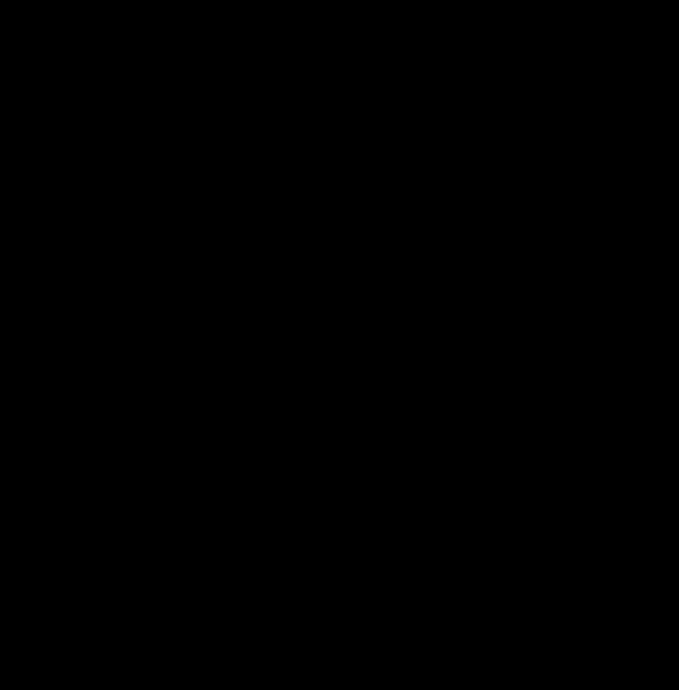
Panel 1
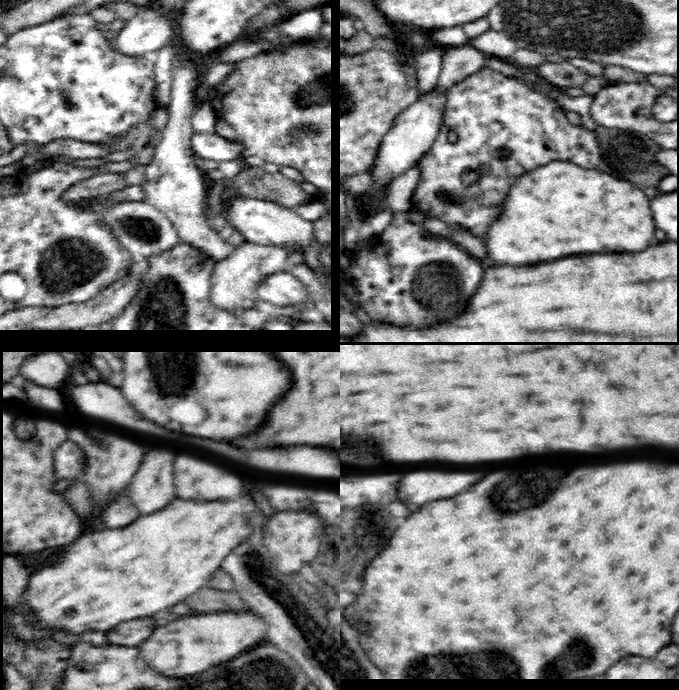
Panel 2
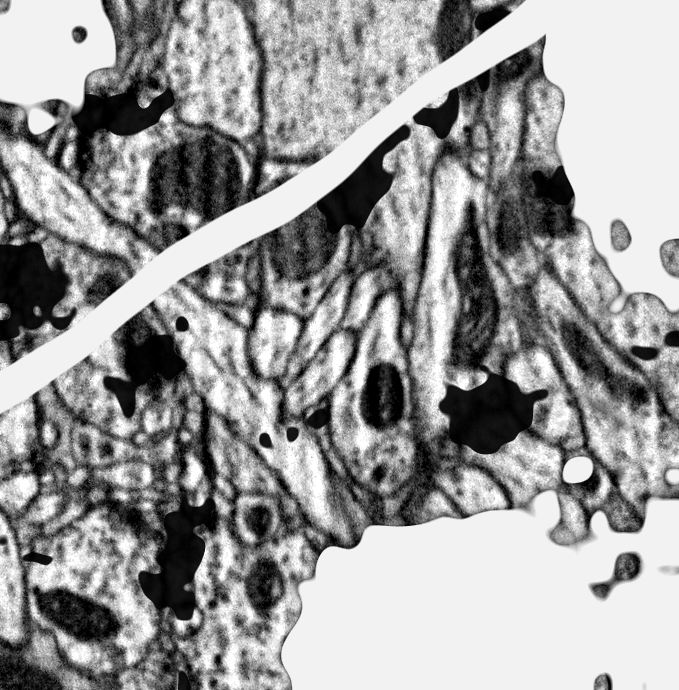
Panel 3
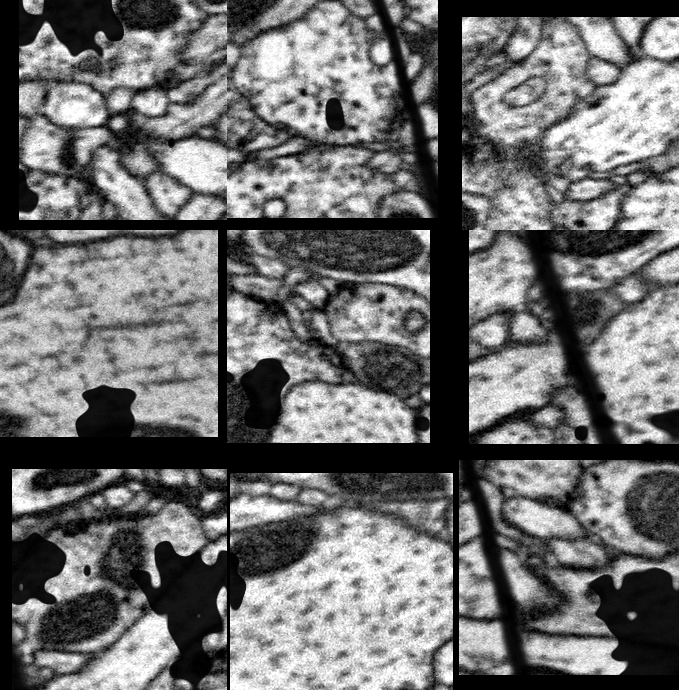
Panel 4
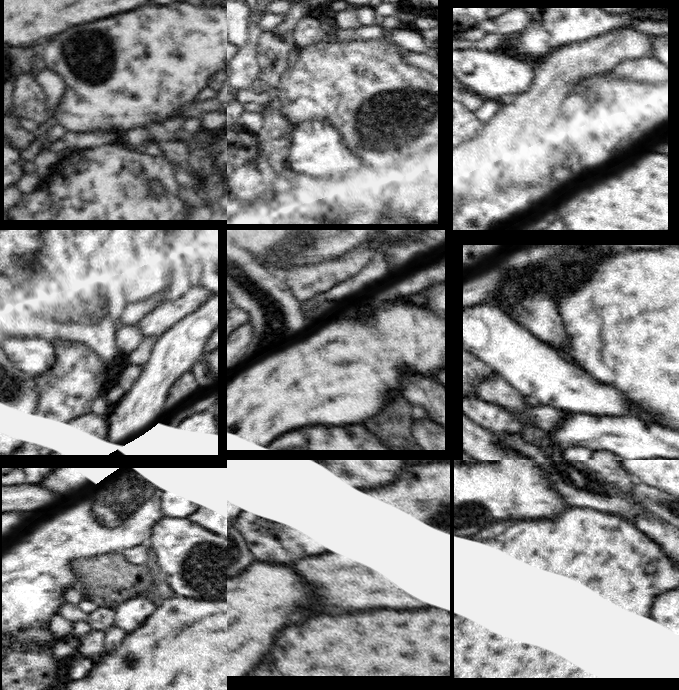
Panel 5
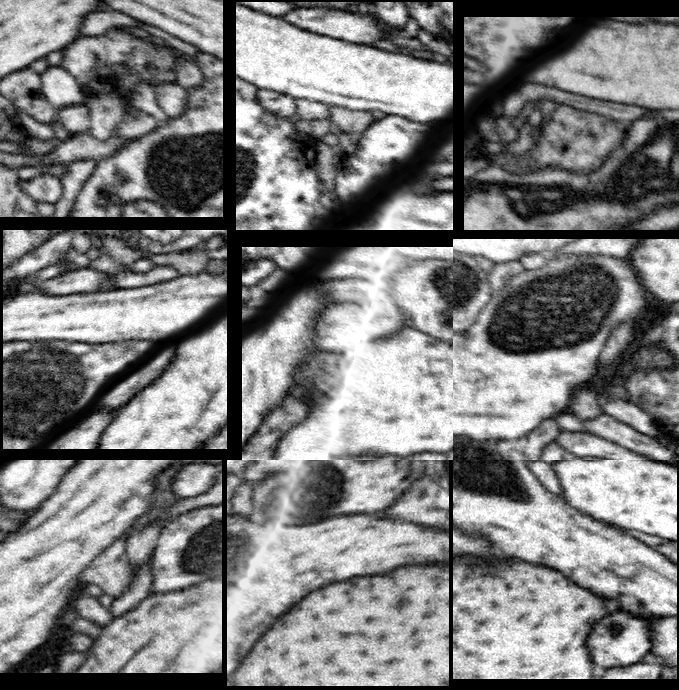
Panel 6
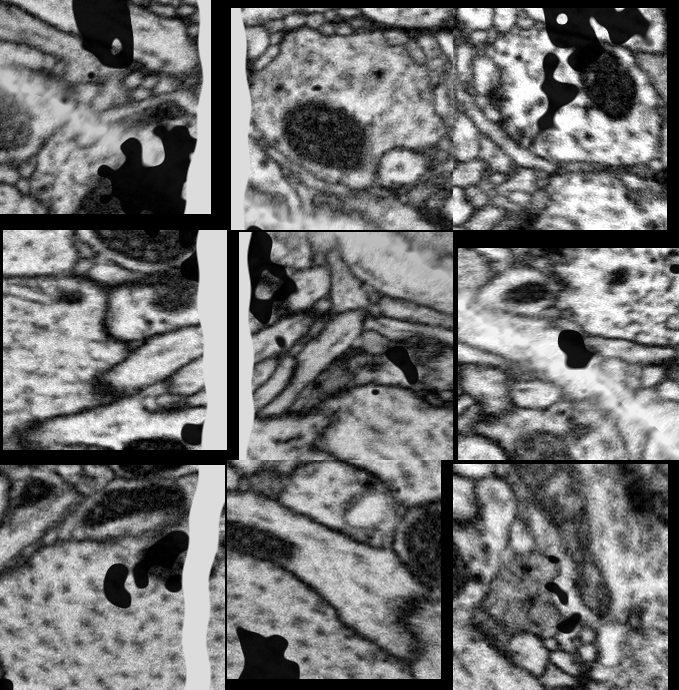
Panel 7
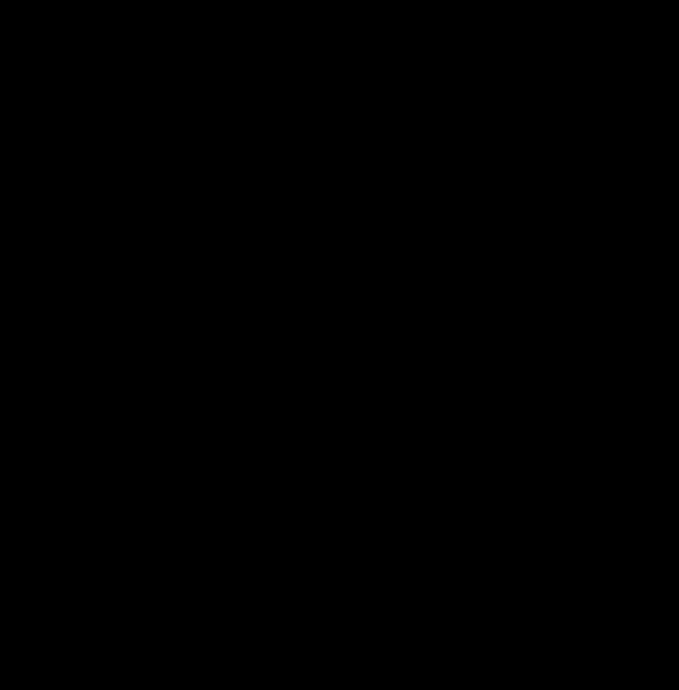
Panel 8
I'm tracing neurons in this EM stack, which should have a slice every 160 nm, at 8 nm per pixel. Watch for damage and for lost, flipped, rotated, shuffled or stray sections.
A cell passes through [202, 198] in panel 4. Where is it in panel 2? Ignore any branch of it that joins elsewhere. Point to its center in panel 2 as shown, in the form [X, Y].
[153, 487]

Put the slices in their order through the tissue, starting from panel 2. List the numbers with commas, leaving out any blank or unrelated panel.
2, 4, 3, 7, 5, 6

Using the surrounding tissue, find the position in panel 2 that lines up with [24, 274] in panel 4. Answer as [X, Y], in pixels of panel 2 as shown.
[491, 308]

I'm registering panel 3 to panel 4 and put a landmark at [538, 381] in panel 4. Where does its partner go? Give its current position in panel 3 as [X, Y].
[648, 436]

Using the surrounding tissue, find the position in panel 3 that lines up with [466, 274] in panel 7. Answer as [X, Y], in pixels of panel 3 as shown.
[252, 464]

